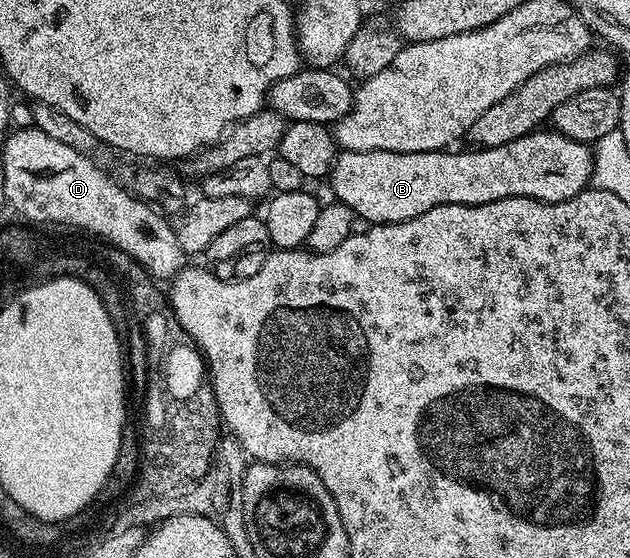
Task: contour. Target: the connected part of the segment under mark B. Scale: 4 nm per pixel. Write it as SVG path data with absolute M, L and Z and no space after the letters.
M535 130L516 138L504 146L478 148L474 152L348 152L343 151L335 159L328 173L333 199L347 204L359 221L370 224L391 224L416 218L432 206L445 204L483 204L509 196L527 196L546 202L564 201L580 194L591 183L594 175L594 154L591 145L581 144L553 130Z

